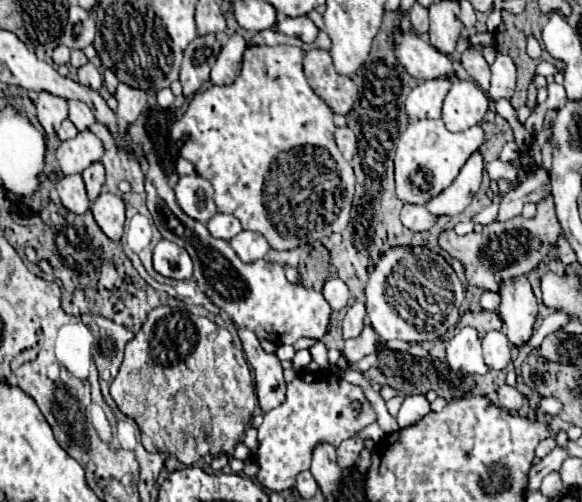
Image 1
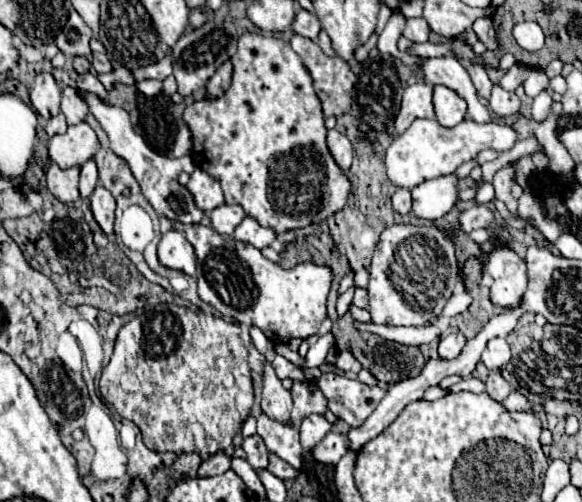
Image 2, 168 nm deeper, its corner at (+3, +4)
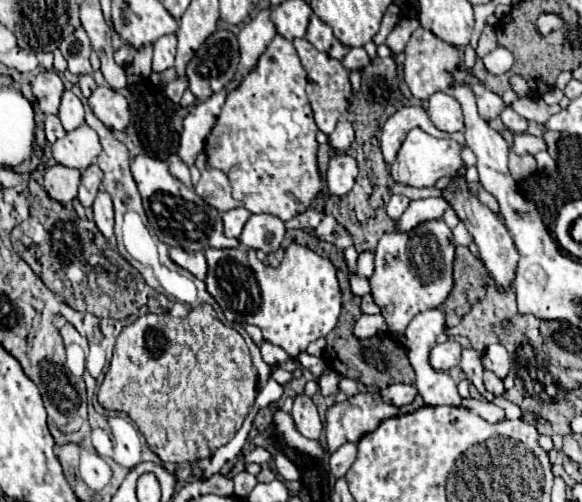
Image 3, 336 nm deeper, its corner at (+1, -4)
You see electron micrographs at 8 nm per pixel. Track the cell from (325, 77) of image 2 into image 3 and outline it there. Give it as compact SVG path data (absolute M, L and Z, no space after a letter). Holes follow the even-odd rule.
M295 39L293 45L295 45L297 55L299 55L299 59L301 59L301 63L307 71L307 95L309 95L309 101L311 101L315 123L325 135L331 135L335 131L337 121L347 111L349 99L353 95L351 81L349 81L349 71L341 65L341 61L331 59L323 51L317 51L307 39Z

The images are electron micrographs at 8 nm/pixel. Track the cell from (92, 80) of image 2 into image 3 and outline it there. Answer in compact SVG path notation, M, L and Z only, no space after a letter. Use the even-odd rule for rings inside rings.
M97 87L87 99L93 113L109 129L125 129L129 123L129 103L127 99L111 87Z

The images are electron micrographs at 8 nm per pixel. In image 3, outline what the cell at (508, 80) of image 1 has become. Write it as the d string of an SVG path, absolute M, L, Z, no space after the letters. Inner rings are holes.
M505 105L499 117L501 117L501 121L505 123L505 127L507 127L511 133L525 133L525 129L527 129L527 119L521 117L517 111L513 111L511 105Z

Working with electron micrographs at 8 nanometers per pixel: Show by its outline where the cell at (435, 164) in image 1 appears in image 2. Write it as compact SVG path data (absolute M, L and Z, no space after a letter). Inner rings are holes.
M415 119L407 131L397 135L387 149L385 165L387 177L405 189L413 189L423 181L449 175L453 173L463 161L475 159L475 155L483 149L495 151L509 151L517 141L517 133L509 125L497 123L475 123L475 121L461 121L459 125L447 129L441 127L435 119Z

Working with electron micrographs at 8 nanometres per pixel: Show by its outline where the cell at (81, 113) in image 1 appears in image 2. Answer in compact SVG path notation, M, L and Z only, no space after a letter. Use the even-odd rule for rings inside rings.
M63 87L63 97L61 97L61 113L67 117L67 125L77 125L85 121L89 107L85 103L85 97L79 89L75 87Z

